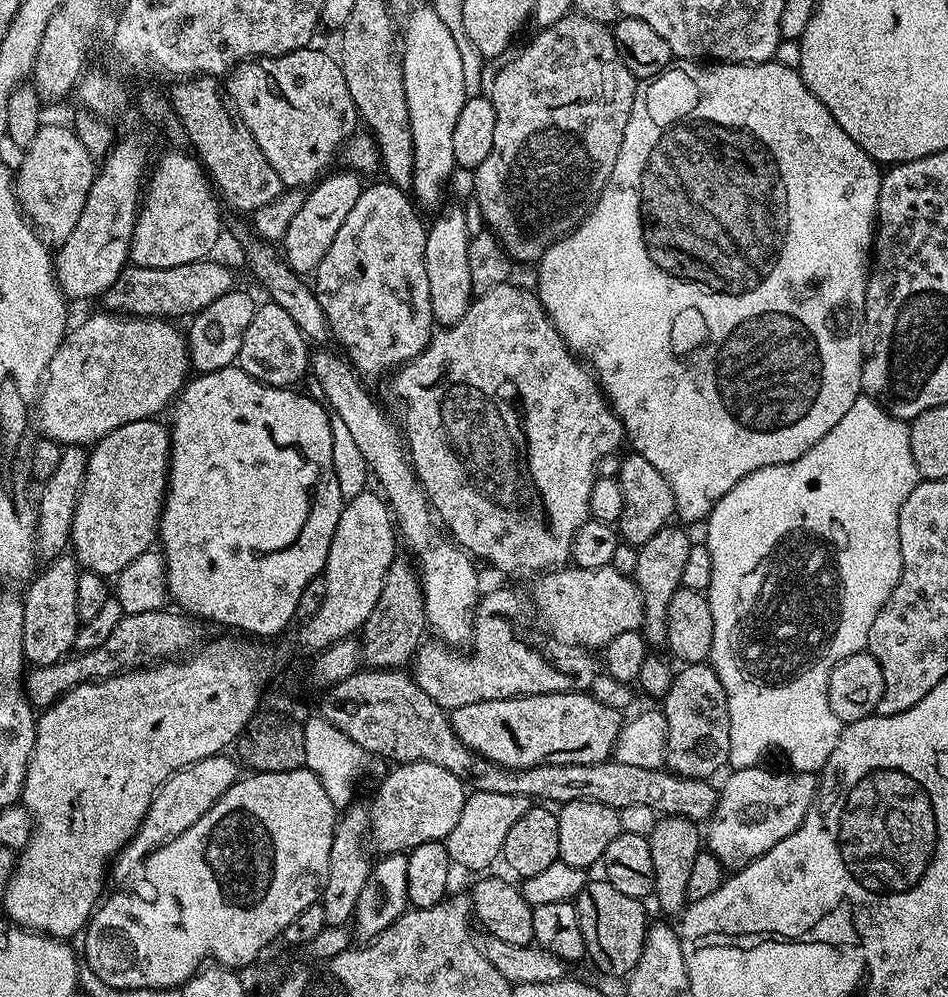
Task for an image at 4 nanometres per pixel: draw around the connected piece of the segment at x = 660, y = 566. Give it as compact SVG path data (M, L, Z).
M669 526L658 530L650 542L639 545L638 566L634 573L636 585L640 588L644 603L644 623L642 635L649 645L663 645L668 639L668 607L670 598L682 586L682 570L686 567L686 558L690 554L693 537L690 538L680 528Z

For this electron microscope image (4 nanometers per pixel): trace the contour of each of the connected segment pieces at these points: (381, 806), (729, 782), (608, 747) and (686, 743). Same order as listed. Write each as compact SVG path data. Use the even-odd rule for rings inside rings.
M425 760L396 764L393 769L370 803L370 836L375 851L407 854L414 846L422 846L422 842L447 841L450 830L454 830L462 815L466 795L464 781L450 774L450 770Z
M756 765L733 769L717 793L716 808L706 824L706 848L707 851L715 854L718 862L726 870L739 870L746 867L774 846L778 846L782 838L794 834L794 830L798 830L798 826L802 824L810 810L812 801L816 798L817 773L787 770L788 772L776 774L764 767Z
M573 690L470 702L470 706L451 709L452 729L466 747L504 768L602 762L613 755L616 740L620 737L621 713L584 692Z
M711 663L684 664L673 675L670 690L662 697L662 711L668 723L667 771L678 776L708 780L728 764L730 754L730 710L726 690Z

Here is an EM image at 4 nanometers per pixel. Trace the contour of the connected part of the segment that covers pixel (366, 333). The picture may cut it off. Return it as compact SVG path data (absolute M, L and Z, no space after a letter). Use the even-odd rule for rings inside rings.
M387 182L372 184L361 191L354 210L346 214L346 222L338 229L326 258L314 273L314 291L328 319L329 333L348 348L347 359L361 377L391 373L401 364L415 358L434 335L430 306L430 281L426 278L426 238L428 229L420 221L417 205L407 191Z

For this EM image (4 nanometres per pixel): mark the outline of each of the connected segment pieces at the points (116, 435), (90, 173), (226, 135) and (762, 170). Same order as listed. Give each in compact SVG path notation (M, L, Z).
M156 418L139 420L138 422L126 422L126 426L118 426L118 430L110 430L110 434L106 434L100 440L97 440L95 444L91 445L88 453L86 474L82 482L82 490L80 491L80 497L76 503L74 518L72 519L72 539L70 541L71 551L74 553L77 565L81 569L96 572L99 576L105 578L114 578L123 568L130 566L130 562L134 562L134 558L138 558L138 554L147 552L153 547L160 527L160 515L164 509L164 493L168 490L168 457L172 455L172 437L169 425L167 423L159 424L160 422Z
M45 123L21 156L24 157L20 160L20 169L14 172L14 187L20 210L45 244L62 245L66 238L70 238L70 234L74 234L74 226L78 226L78 218L82 218L82 210L88 201L92 179L98 171L97 165L92 165L93 153L86 150L71 127Z
M197 76L184 78L173 84L176 85L173 86L172 92L170 91L172 111L175 112L177 120L184 128L187 143L190 142L196 147L195 155L211 183L223 199L224 196L228 199L229 206L237 208L238 211L245 212L245 214L251 214L278 199L282 191L278 174L274 174L274 166L270 166L270 162L266 162L266 154L262 154L258 142L254 142L254 134L250 134L250 130L246 130L242 118L232 107L221 81L215 76Z
M684 62L677 66L669 66L659 76L641 83L636 90L634 106L630 110L630 122L626 122L626 134L622 134L622 150L618 150L618 162L614 162L614 170L610 174L607 186L596 200L588 216L578 225L573 232L554 242L544 251L544 256L538 262L540 273L536 280L540 283L538 295L546 314L552 319L552 324L558 330L558 334L566 342L566 346L577 357L583 358L588 367L598 377L601 388L612 406L612 411L620 419L624 426L624 435L627 443L632 443L631 451L637 456L646 458L666 482L670 482L670 490L674 490L676 499L677 517L684 520L707 521L712 513L712 507L726 495L746 474L750 474L759 468L774 466L775 464L789 464L806 450L810 450L844 417L846 410L854 406L854 402L862 395L862 366L864 365L864 303L866 302L866 290L868 289L868 273L870 271L870 253L874 248L874 233L876 230L876 207L878 206L878 194L880 193L881 169L876 161L872 160L838 126L836 119L830 114L822 102L818 102L816 95L804 84L799 71L795 68L787 68L775 62L766 64L729 64L727 62Z

